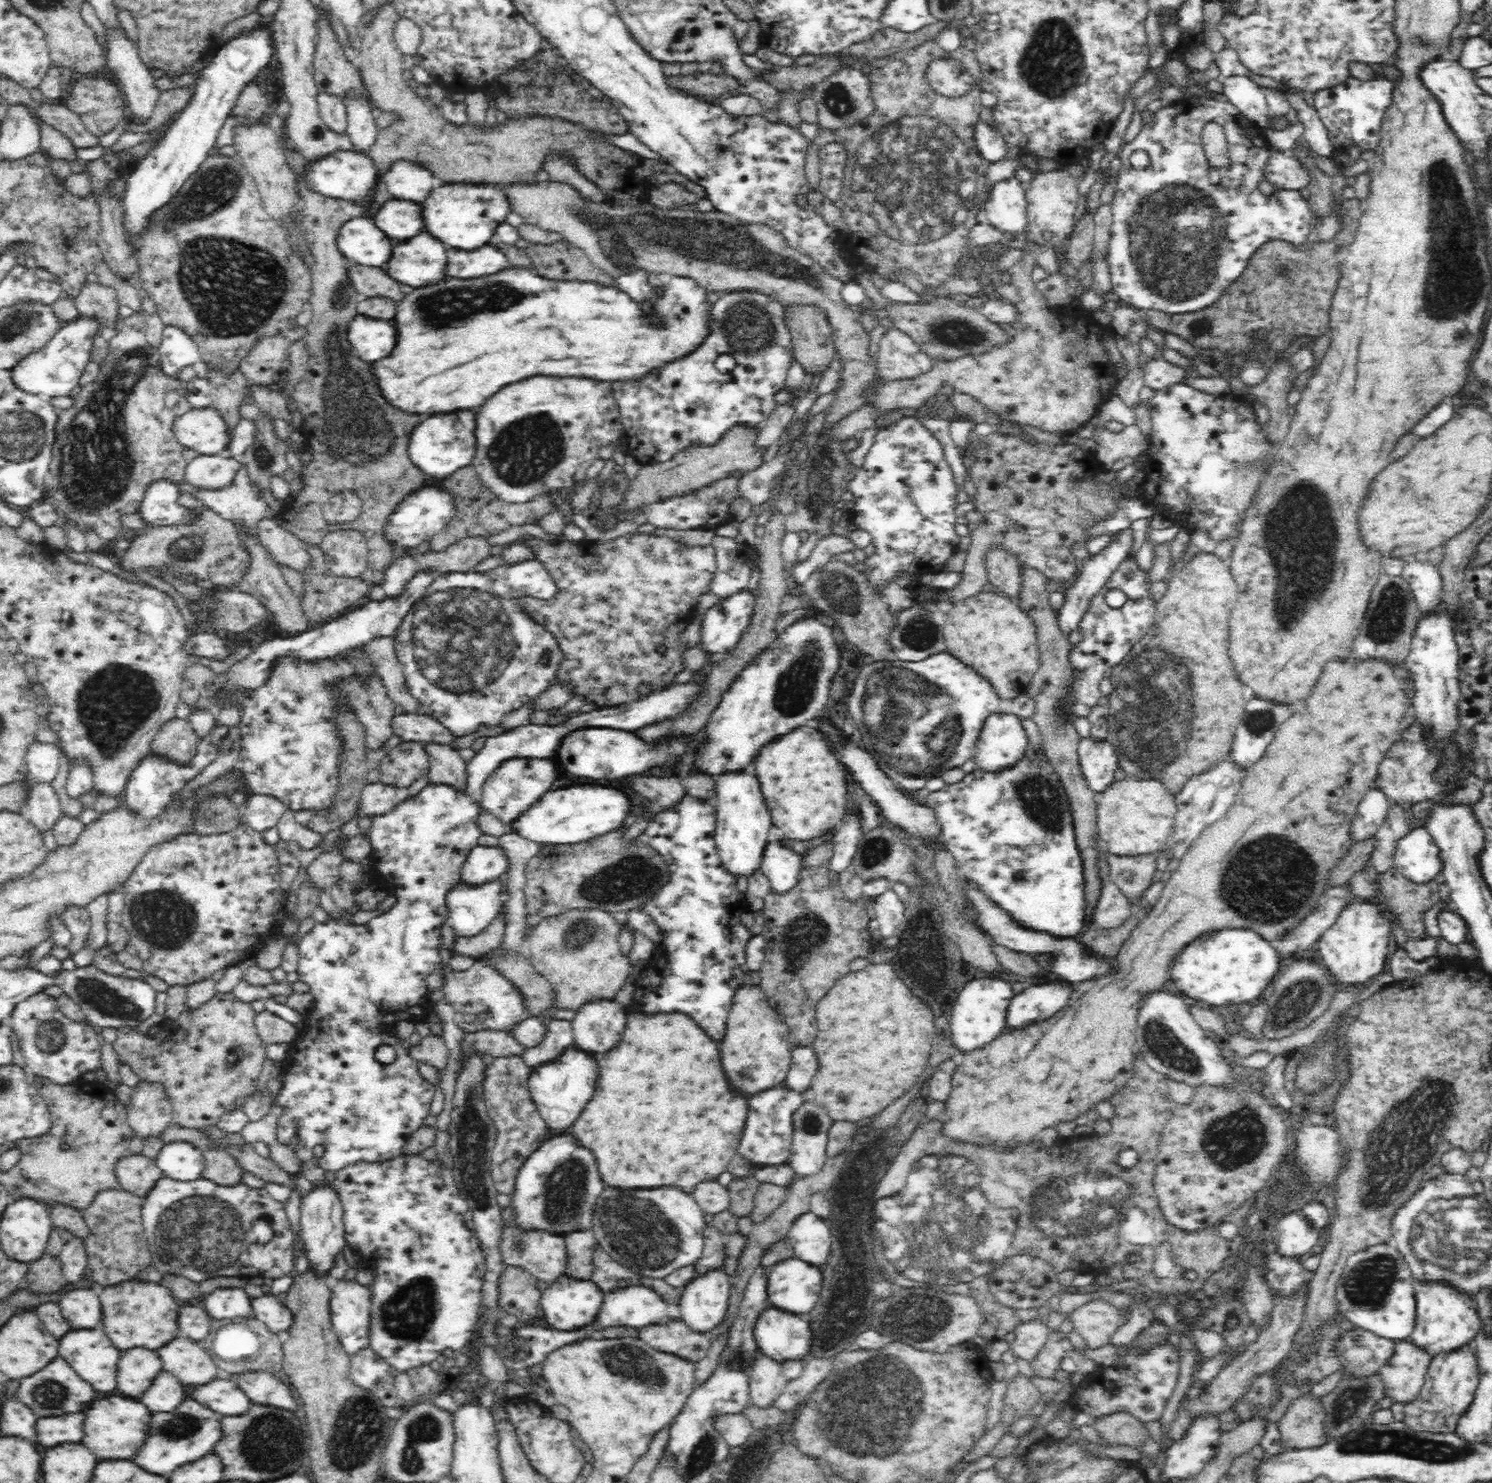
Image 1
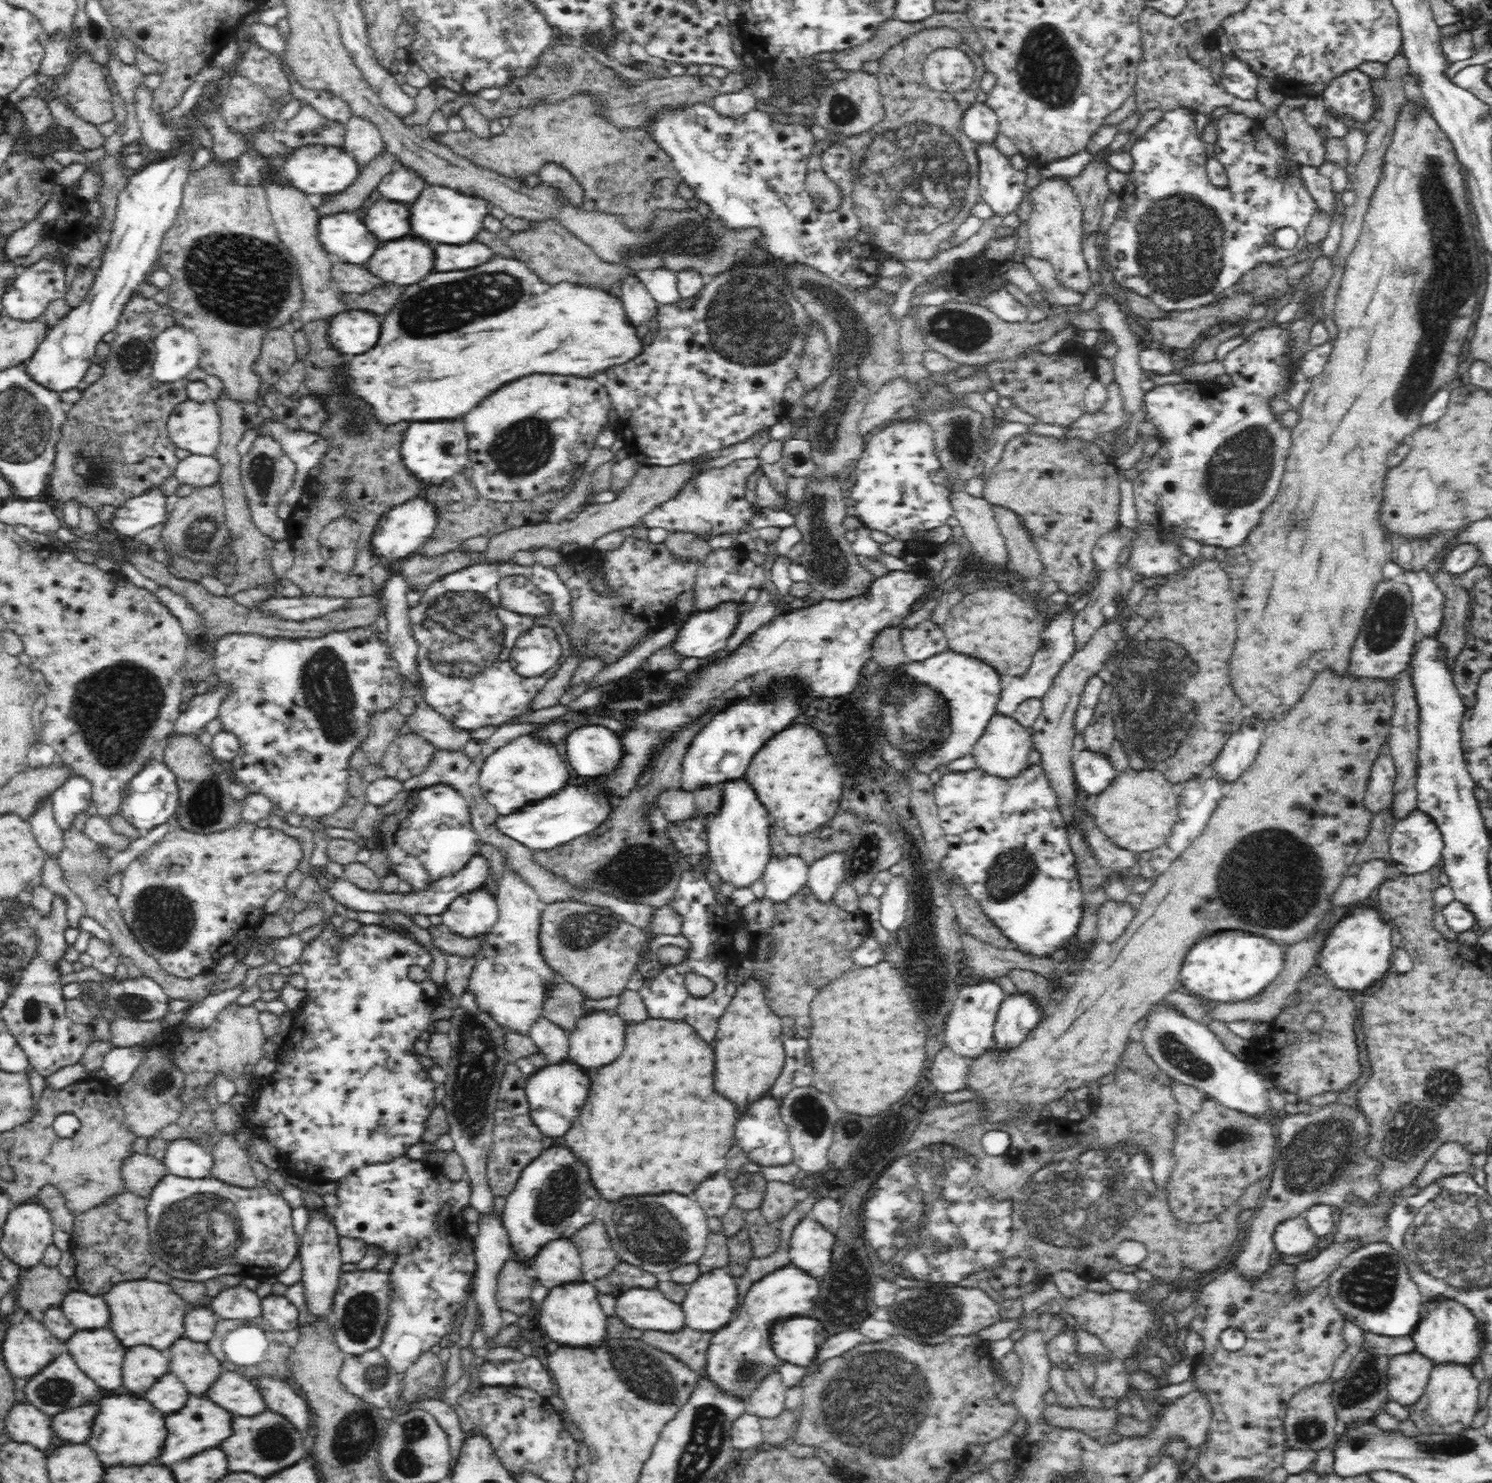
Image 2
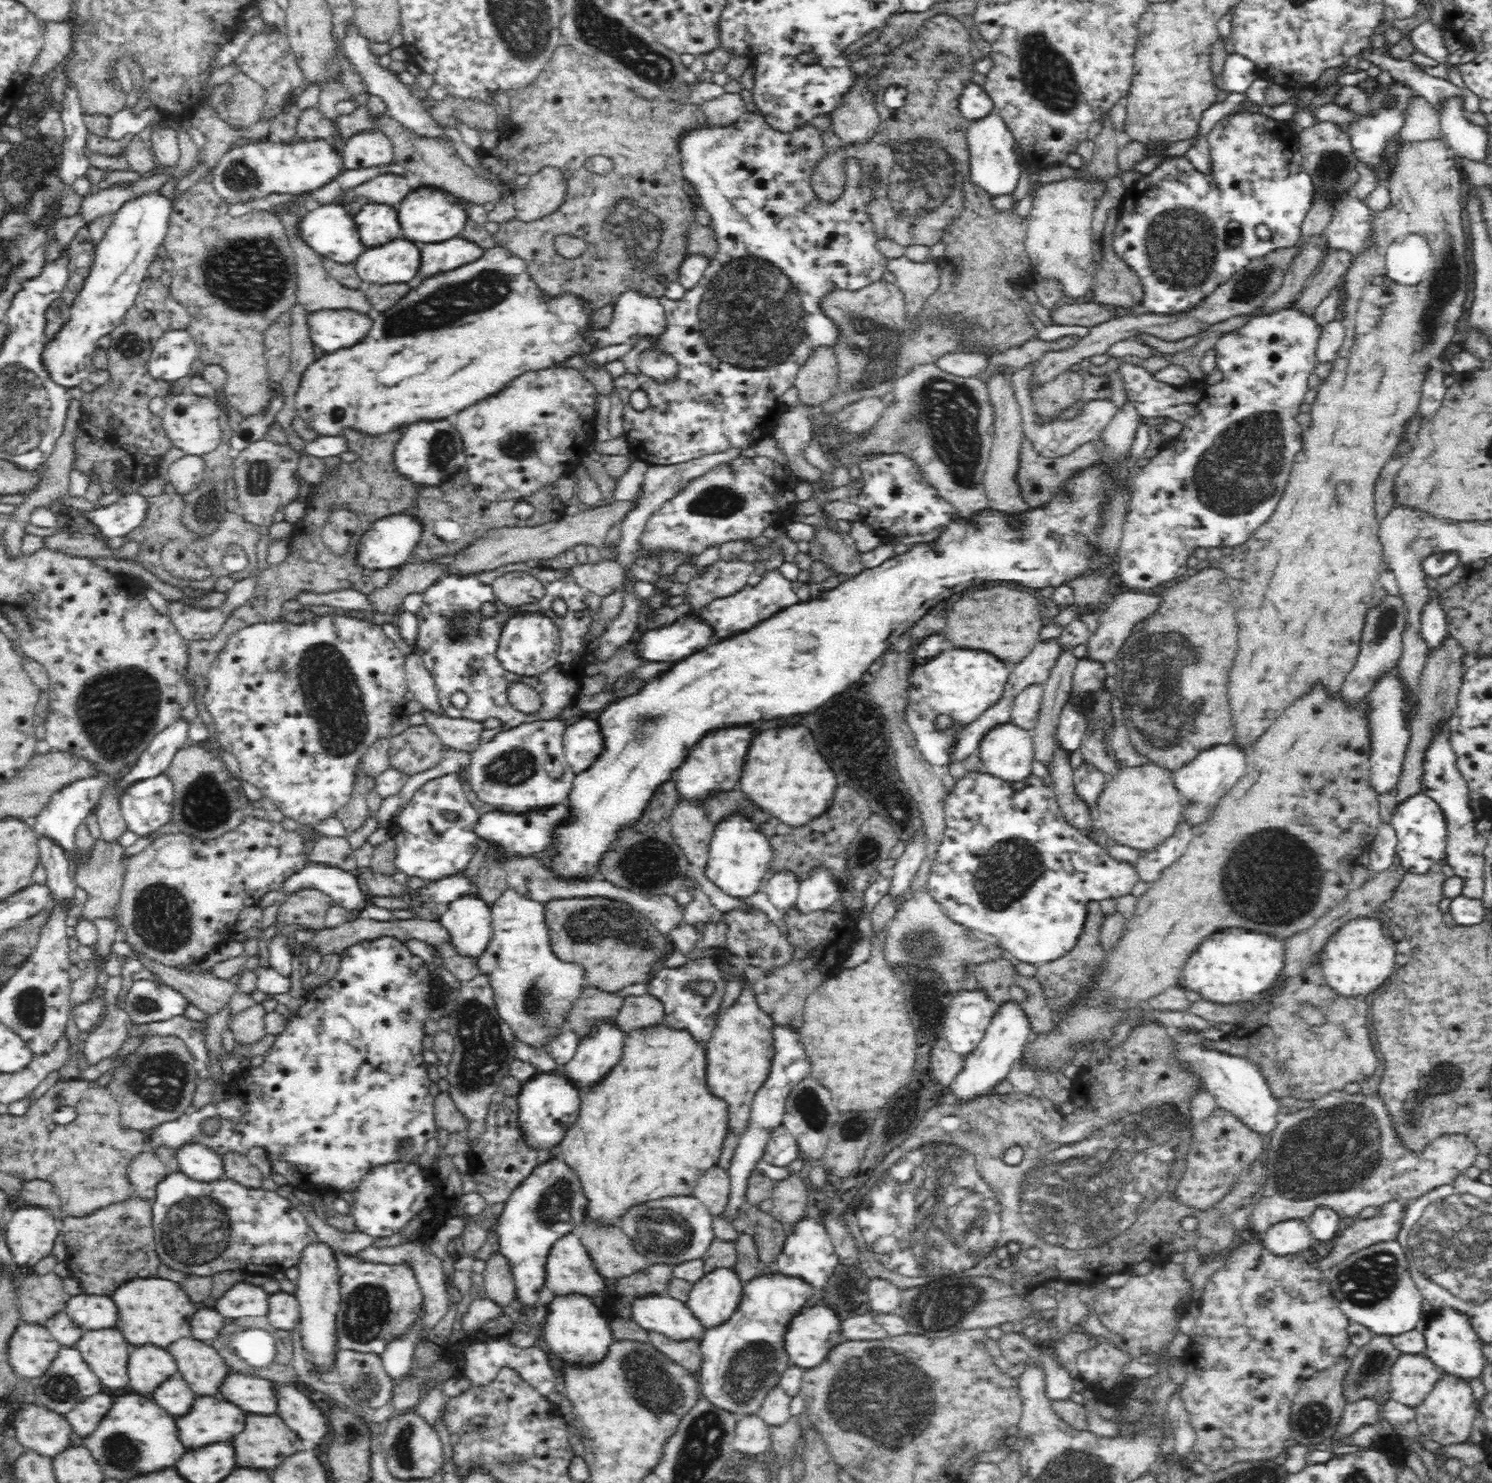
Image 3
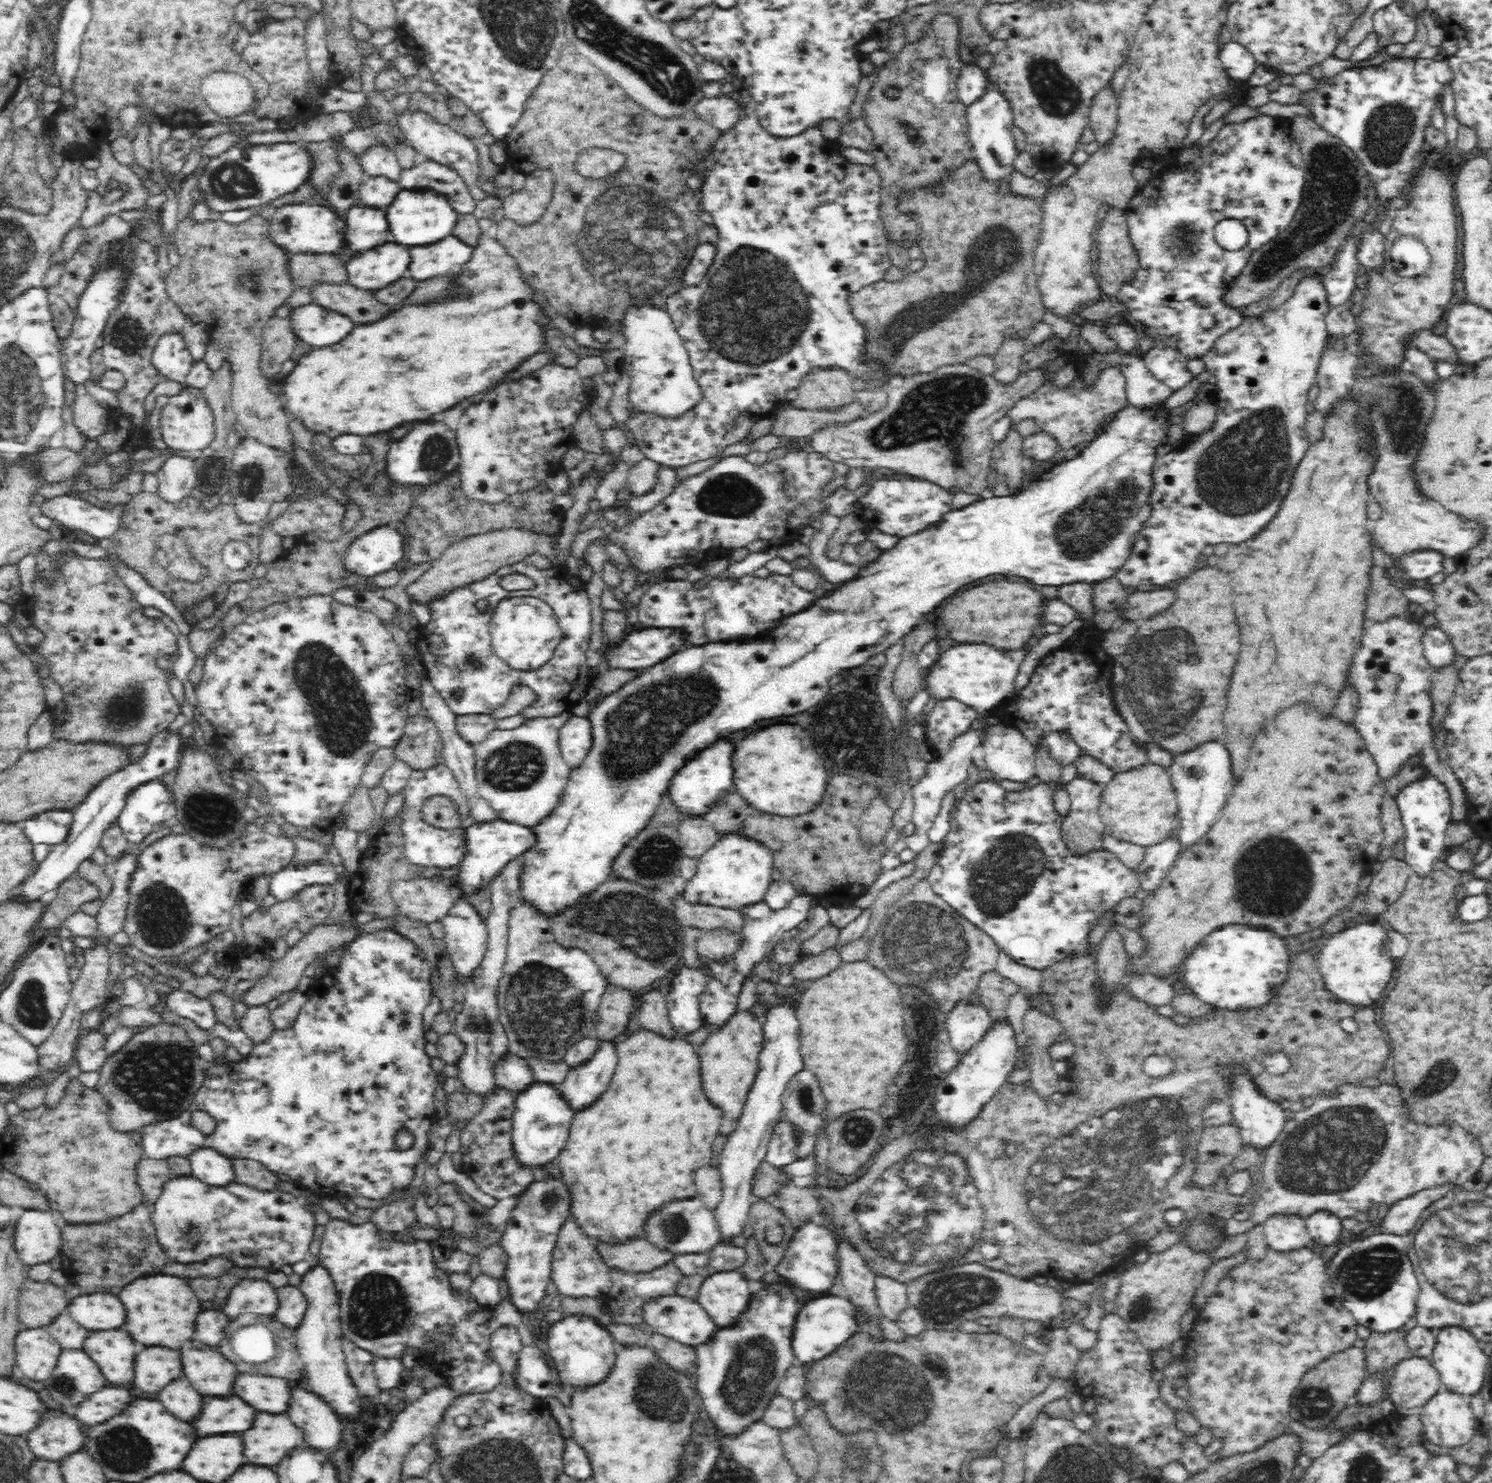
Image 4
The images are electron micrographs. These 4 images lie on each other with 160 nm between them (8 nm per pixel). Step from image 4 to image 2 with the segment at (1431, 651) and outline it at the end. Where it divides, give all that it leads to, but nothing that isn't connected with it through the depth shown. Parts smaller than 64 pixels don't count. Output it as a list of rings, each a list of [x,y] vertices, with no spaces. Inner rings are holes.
[[[1426,571],[1402,574],[1402,581],[1411,590],[1417,632],[1424,638],[1436,639],[1442,626],[1445,597]]]

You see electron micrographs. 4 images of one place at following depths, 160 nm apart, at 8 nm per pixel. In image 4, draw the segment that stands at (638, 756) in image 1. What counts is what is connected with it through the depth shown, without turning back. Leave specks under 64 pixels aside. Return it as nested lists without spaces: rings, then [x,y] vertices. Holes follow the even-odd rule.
[[[574,714],[566,718],[558,730],[558,742],[566,764],[571,769],[578,766],[592,742],[590,719]]]

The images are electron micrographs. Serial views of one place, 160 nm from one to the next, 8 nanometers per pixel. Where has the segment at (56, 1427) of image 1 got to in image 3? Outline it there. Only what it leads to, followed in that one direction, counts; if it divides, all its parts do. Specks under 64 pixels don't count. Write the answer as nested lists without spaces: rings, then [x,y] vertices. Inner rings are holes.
[[[94,1394],[86,1398],[84,1402],[78,1402],[74,1410],[66,1414],[70,1424],[74,1426],[74,1432],[80,1436],[86,1436],[96,1430],[96,1426],[102,1422],[102,1418],[110,1412],[116,1398],[112,1394]]]

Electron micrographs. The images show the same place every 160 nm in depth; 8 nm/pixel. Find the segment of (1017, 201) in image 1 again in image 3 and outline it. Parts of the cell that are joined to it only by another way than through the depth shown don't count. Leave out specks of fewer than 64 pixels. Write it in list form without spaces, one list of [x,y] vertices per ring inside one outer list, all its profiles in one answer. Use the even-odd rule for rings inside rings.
[[[995,110],[986,116],[968,121],[967,145],[970,159],[969,174],[971,179],[994,196],[1013,193],[1021,173],[1020,163],[1016,157],[1014,143],[1017,140],[1005,118]]]

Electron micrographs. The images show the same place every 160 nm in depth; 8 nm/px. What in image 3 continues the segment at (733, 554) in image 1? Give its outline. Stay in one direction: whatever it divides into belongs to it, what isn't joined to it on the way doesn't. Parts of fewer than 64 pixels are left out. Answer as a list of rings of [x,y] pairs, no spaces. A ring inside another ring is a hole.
[[[718,560],[703,575],[694,577],[689,582],[686,594],[667,593],[666,604],[676,607],[686,597],[694,609],[705,606],[706,602],[738,592],[750,574],[754,573],[754,565],[744,561]]]

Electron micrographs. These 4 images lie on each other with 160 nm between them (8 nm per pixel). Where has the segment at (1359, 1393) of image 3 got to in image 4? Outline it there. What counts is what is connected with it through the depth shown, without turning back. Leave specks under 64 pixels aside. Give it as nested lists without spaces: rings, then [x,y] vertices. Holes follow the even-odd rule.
[[[1405,1324],[1386,1332],[1371,1332],[1365,1346],[1370,1373],[1376,1370],[1387,1370],[1401,1360],[1415,1357],[1406,1341],[1409,1329],[1410,1325]]]

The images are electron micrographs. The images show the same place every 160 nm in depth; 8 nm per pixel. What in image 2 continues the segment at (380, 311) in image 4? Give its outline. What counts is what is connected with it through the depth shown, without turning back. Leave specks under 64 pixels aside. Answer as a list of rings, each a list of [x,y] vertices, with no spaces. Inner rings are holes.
[[[272,181],[264,189],[267,192],[267,203],[279,238],[293,256],[298,267],[298,282],[300,291],[302,291],[302,301],[295,317],[307,326],[312,322],[327,321],[334,314],[356,308],[355,299],[345,300],[344,293],[340,293],[337,289],[331,275],[333,260],[318,245],[315,227],[316,220],[320,216],[318,209],[310,204],[306,194],[290,186],[278,185]]]

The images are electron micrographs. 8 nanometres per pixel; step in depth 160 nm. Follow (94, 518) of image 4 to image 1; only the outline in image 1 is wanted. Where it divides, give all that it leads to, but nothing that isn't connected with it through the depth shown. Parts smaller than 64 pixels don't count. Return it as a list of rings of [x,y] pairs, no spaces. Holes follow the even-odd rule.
[[[160,479],[148,485],[138,502],[136,514],[148,528],[182,522],[186,518],[184,507],[177,503],[178,486],[172,480]]]

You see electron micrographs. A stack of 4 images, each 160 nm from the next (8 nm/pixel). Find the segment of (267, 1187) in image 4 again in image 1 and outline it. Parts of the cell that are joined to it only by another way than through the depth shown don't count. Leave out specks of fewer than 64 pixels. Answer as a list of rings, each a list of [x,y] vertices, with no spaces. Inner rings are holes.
[[[224,1146],[210,1147],[203,1151],[206,1166],[203,1172],[205,1179],[210,1179],[222,1186],[239,1185],[242,1182],[245,1168],[241,1162]]]

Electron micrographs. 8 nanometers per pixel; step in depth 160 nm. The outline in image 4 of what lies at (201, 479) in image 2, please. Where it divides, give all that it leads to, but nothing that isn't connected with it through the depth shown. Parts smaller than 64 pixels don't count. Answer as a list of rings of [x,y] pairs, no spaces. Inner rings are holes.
[[[172,456],[164,460],[162,468],[154,475],[158,480],[156,495],[166,503],[176,504],[194,490],[197,466],[190,458]]]

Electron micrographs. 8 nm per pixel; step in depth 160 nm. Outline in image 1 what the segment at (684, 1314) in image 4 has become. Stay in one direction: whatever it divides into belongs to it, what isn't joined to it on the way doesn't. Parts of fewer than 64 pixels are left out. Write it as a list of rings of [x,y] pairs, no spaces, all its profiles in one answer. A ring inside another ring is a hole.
[[[634,1285],[623,1289],[614,1289],[605,1294],[602,1310],[598,1314],[598,1327],[664,1326],[674,1322],[670,1314],[669,1303],[662,1300],[656,1291],[643,1285]]]

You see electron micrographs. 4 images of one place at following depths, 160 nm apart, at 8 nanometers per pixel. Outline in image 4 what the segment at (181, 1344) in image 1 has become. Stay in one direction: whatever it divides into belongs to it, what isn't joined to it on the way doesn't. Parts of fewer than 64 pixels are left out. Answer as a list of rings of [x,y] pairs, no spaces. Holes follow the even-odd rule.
[[[190,1340],[180,1348],[184,1374],[190,1384],[206,1396],[228,1396],[234,1394],[234,1382],[238,1376],[236,1366],[226,1360],[220,1352],[214,1352],[210,1346]]]

